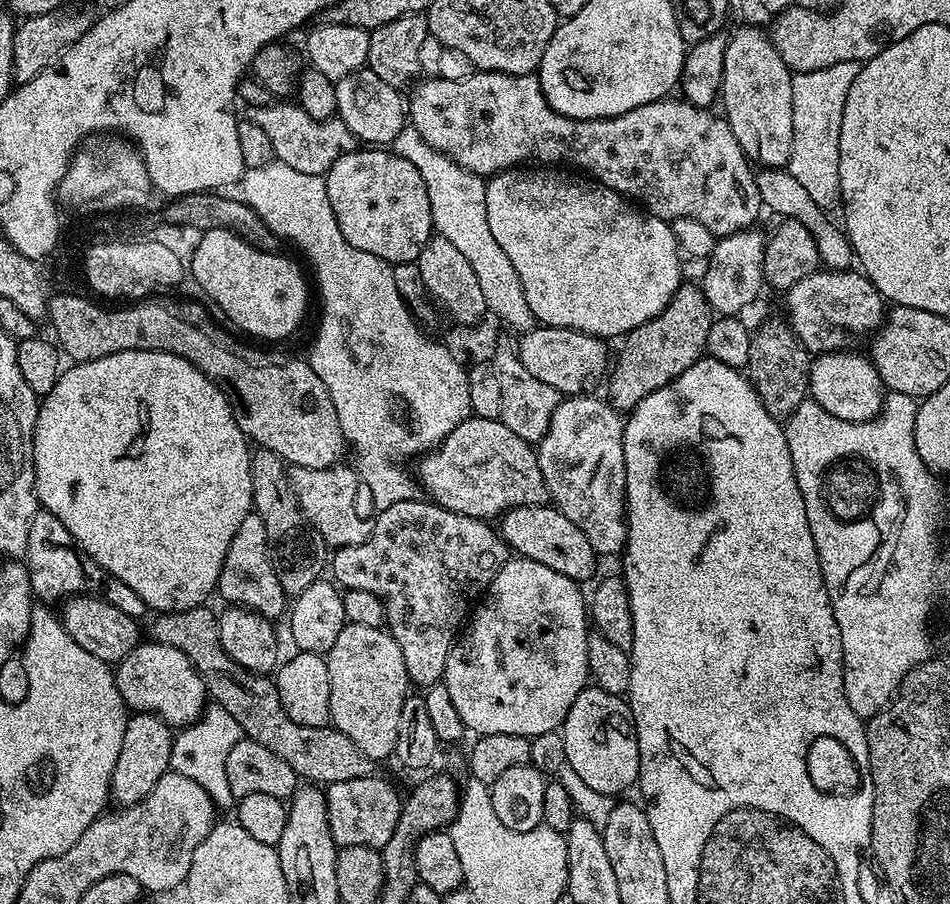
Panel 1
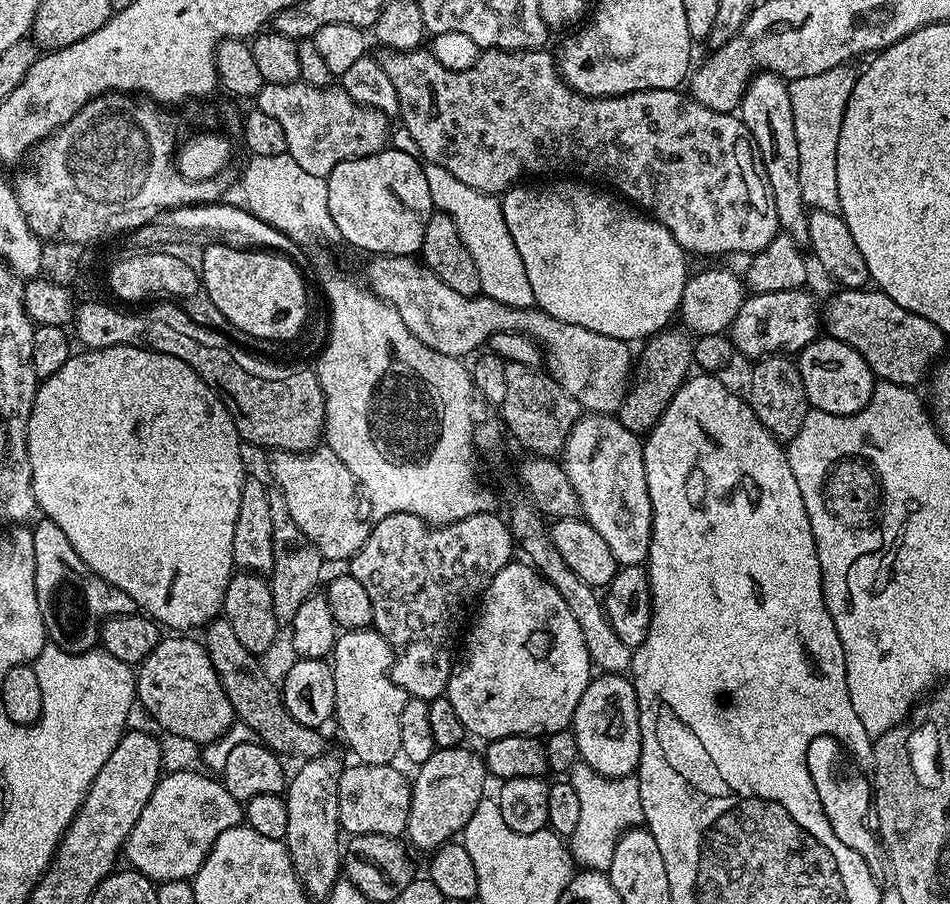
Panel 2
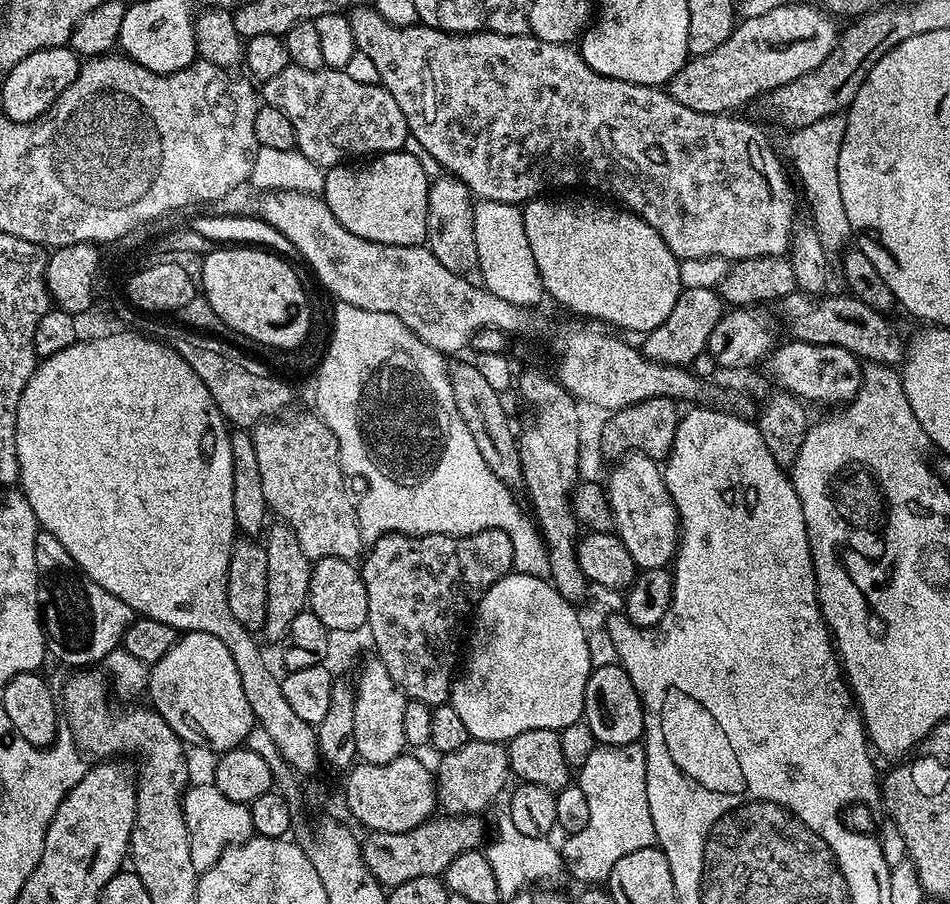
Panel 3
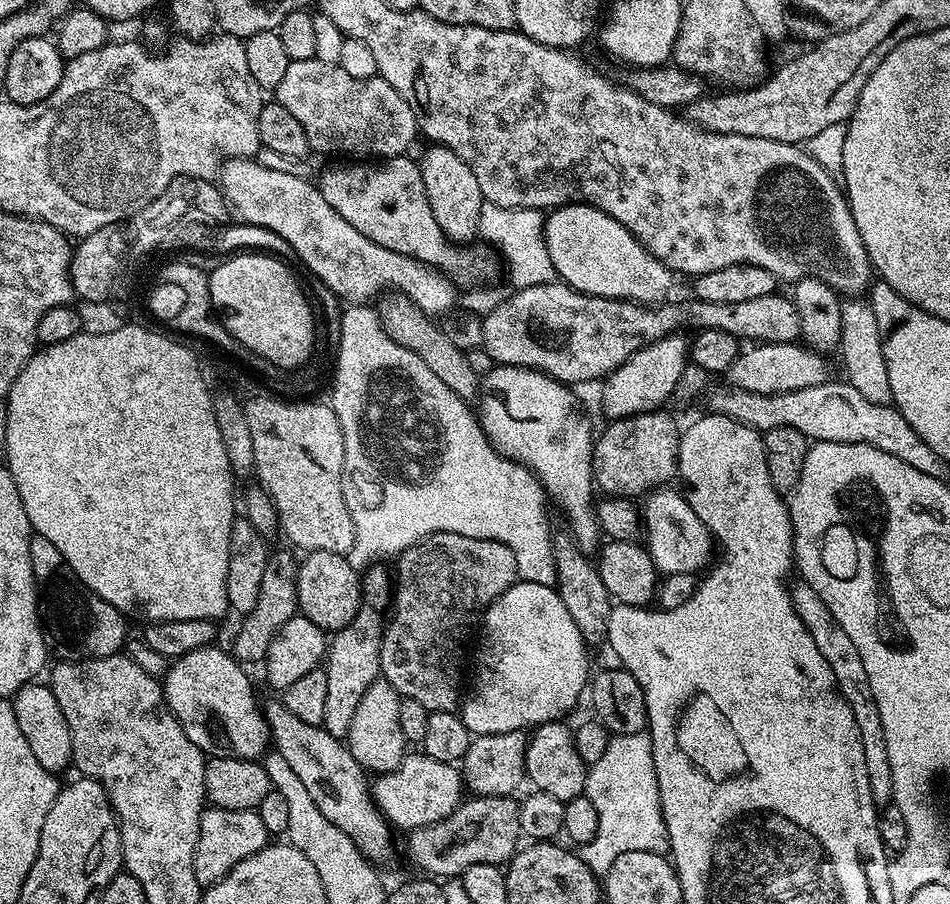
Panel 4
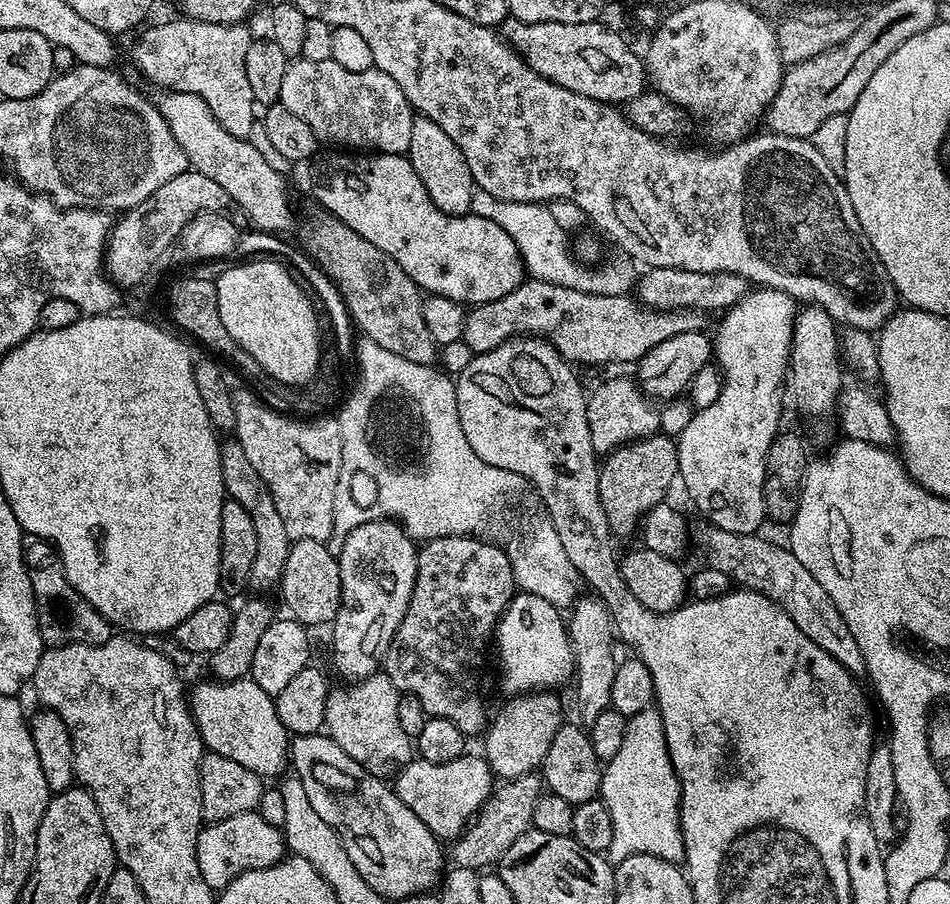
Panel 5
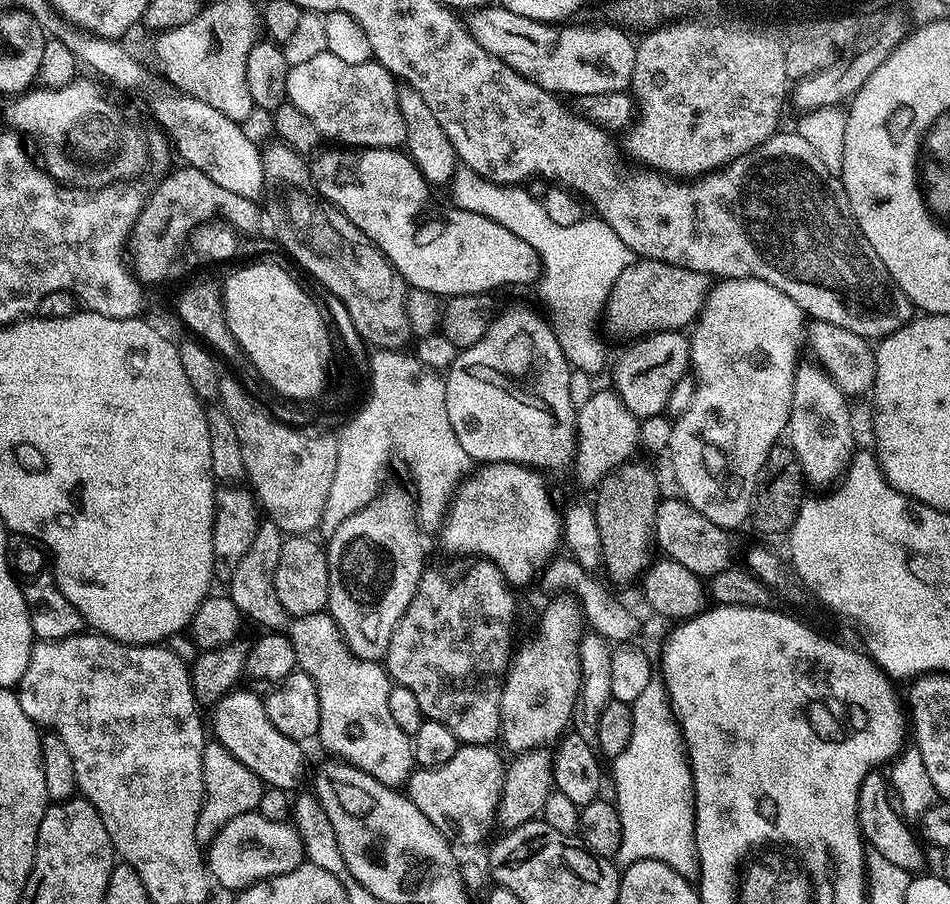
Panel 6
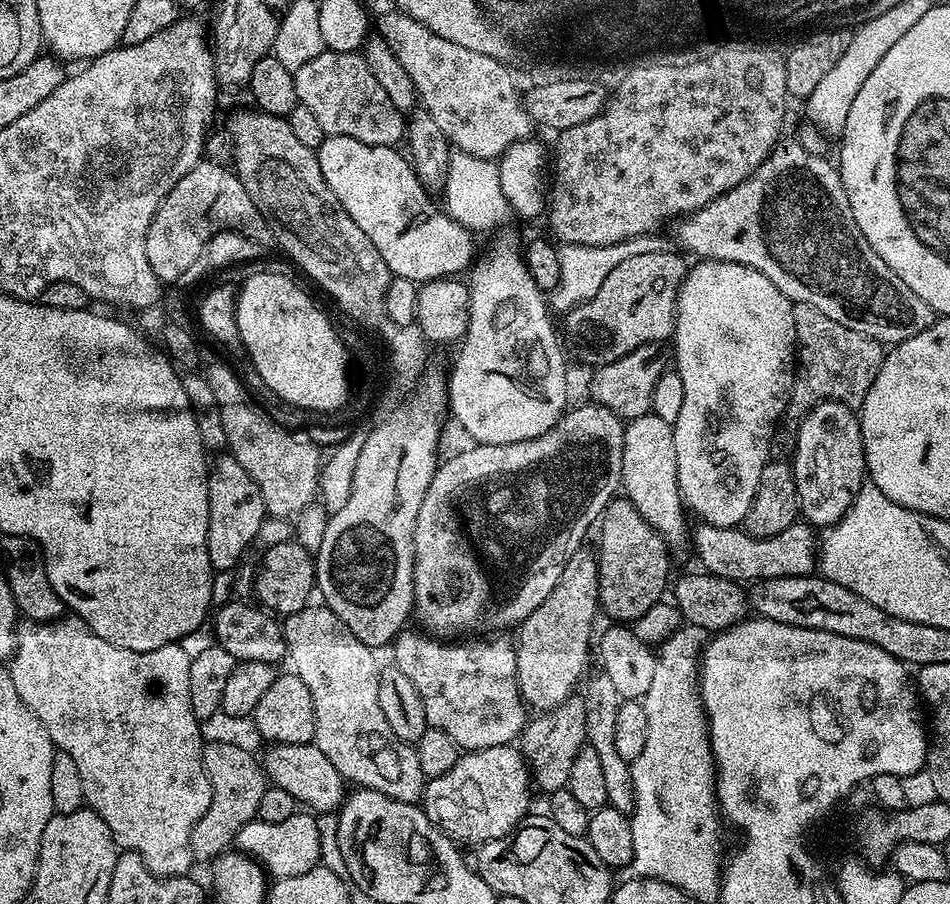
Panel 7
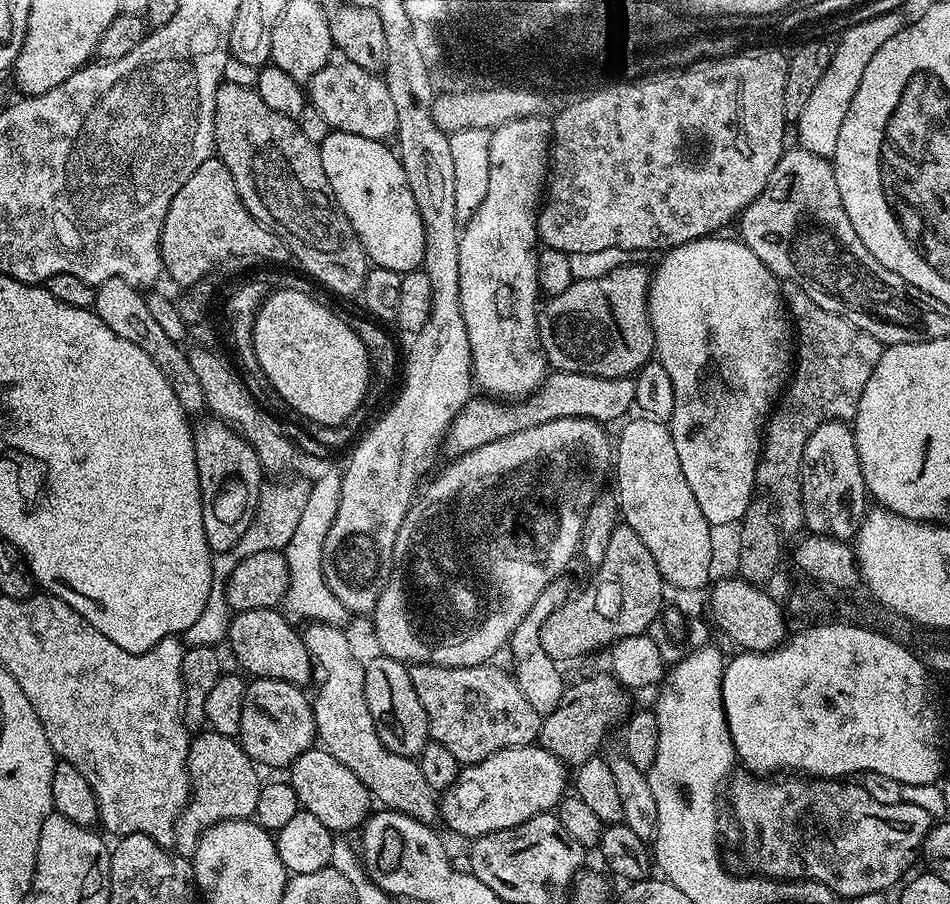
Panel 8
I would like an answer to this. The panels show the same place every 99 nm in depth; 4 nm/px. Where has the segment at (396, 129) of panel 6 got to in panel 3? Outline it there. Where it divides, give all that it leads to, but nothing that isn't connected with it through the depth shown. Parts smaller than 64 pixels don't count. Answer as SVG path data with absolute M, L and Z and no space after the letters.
M289 62L280 74L262 84L262 100L290 118L296 148L325 170L349 158L401 151L410 140L406 114L394 102L394 94L387 92L381 83L356 82L338 68L302 70L302 66Z

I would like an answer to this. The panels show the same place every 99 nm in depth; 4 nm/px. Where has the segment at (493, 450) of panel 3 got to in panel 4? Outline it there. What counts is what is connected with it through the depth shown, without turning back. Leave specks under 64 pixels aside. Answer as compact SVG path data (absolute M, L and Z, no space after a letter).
M399 294L381 295L378 300L378 311L386 334L390 334L390 338L394 338L398 346L406 346L406 350L414 350L414 354L418 354L422 362L430 366L431 372L437 378L442 378L442 382L446 382L446 386L450 386L454 394L458 394L458 398L469 402L477 399L478 376L470 368L466 352L454 346L454 342L450 342L443 327L435 319L418 310L418 306L410 302L410 298Z

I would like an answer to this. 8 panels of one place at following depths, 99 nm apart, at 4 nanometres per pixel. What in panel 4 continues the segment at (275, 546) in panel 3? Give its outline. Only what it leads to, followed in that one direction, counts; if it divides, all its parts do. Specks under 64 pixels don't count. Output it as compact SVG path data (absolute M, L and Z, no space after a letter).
M273 551L269 555L266 574L262 574L262 587L258 590L258 606L254 606L254 610L241 619L244 621L241 622L240 629L230 645L232 655L245 666L259 665L270 650L270 642L274 642L274 634L278 634L278 630L282 630L282 626L286 626L286 622L290 622L290 618L297 615L298 560L297 557L291 556L291 551L288 552Z

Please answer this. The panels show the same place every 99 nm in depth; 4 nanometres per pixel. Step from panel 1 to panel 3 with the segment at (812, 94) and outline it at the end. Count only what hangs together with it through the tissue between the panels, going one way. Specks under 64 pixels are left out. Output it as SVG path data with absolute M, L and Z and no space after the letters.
M839 113L827 116L799 129L790 140L790 156L800 166L798 174L810 206L811 223L824 252L829 256L843 253L854 238L846 210L843 209L842 194L838 190L838 153L845 138L846 120L847 117Z

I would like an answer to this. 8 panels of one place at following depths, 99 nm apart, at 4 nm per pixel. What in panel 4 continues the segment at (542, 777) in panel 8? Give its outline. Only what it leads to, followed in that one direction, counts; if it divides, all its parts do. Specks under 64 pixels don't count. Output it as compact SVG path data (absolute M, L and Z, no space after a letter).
M420 750L413 752L416 752L413 756L412 753L405 755L402 763L394 770L379 773L370 784L378 810L396 830L425 828L445 820L462 803L466 792L462 772L457 765L437 762Z

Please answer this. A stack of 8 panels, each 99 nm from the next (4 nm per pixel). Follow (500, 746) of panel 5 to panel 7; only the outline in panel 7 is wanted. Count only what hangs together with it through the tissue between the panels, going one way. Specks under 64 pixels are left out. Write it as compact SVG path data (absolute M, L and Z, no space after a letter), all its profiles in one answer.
M587 550L575 552L570 558L570 562L566 562L566 570L562 570L562 574L558 578L558 586L554 586L554 590L550 590L550 594L546 594L546 602L542 602L542 606L538 606L538 610L534 610L534 614L530 614L524 620L524 623L519 625L518 632L520 632L520 644L515 645L516 650L516 677L518 678L518 686L520 687L520 696L524 699L525 705L529 709L539 710L541 713L549 712L552 708L558 707L559 704L565 704L567 700L573 695L572 692L576 688L576 683L583 681L586 676L584 667L588 664L588 643L593 643L594 632L592 636L592 623L596 620L596 612L598 616L598 609L600 608L600 562L595 555L592 556Z

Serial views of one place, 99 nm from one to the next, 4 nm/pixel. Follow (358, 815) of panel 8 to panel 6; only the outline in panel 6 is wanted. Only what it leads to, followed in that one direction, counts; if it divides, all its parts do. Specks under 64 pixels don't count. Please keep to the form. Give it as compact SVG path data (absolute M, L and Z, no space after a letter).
M233 690L214 706L216 717L212 720L212 728L216 731L215 739L242 766L250 766L254 774L263 780L269 788L287 788L295 790L304 780L304 752L301 741L286 738L286 734L281 734L270 722L270 718L264 709L264 701L252 692L240 692Z

